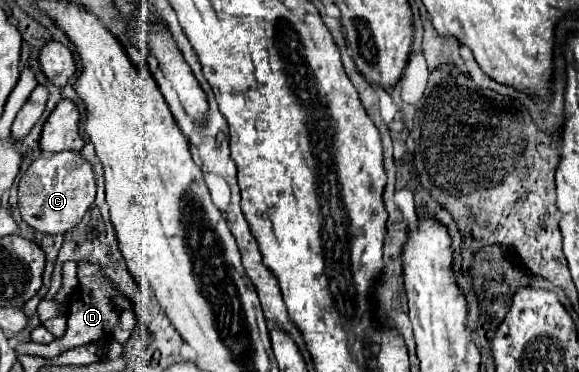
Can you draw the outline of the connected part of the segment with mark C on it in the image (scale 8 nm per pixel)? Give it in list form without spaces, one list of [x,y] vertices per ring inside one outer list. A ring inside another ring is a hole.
[[[80,152],[44,154],[34,160],[18,184],[18,206],[22,220],[44,234],[64,234],[88,212],[96,198],[92,164]]]

